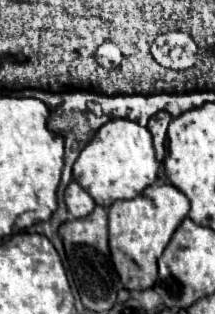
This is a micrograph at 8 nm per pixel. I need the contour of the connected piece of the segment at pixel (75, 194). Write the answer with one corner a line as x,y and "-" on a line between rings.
70,182
66,186
66,192
64,192
64,200
66,200
66,206
68,206
68,212
74,216
74,218
84,218
86,214
90,214
90,210
94,210
94,200
90,198
90,194
86,194
78,182

